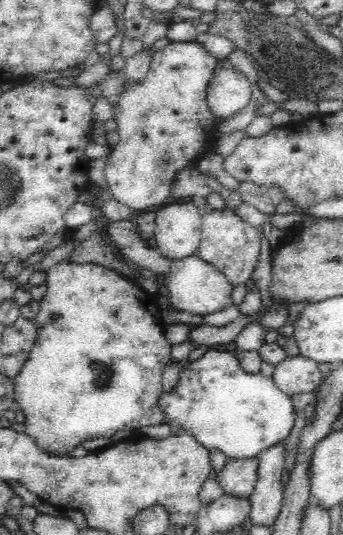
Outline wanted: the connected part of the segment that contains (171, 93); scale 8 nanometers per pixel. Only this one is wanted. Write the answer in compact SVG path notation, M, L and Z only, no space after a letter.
M165 41L165 47L153 54L148 73L141 81L124 85L126 77L122 73L123 70L110 70L99 82L85 88L90 100L106 98L110 102L112 118L117 124L116 132L119 140L112 146L113 149L107 156L109 159L103 169L109 191L116 201L126 204L135 213L159 208L170 196L174 176L184 168L190 167L192 162L203 158L202 152L215 148L215 142L220 137L216 136L218 134L216 128L226 120L226 117L218 117L210 111L206 90L218 62L214 55L196 41Z

